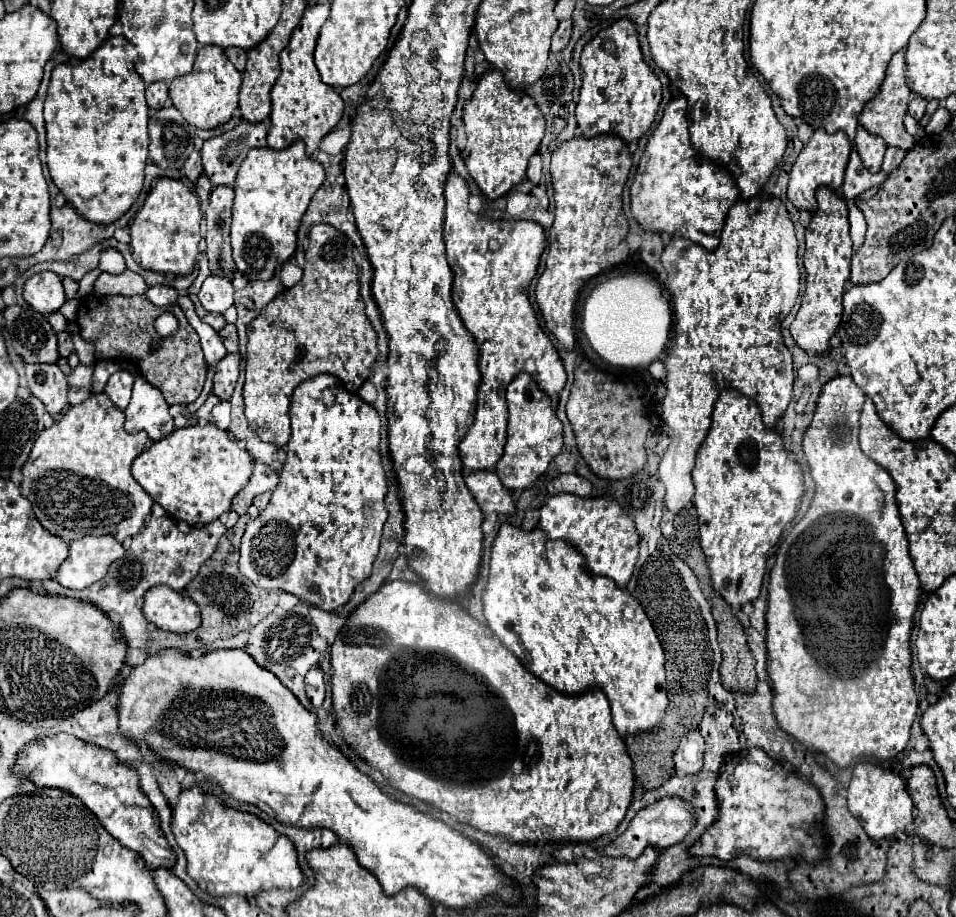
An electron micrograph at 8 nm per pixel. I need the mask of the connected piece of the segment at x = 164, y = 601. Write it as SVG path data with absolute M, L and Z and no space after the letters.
M155 586L145 594L143 614L157 628L175 634L191 632L201 624L199 606L169 586Z

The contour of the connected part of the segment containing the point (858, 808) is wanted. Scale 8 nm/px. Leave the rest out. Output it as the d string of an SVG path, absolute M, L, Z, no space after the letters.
M857 764L853 768L853 780L847 788L847 806L855 818L861 820L861 826L871 834L871 838L891 840L897 832L903 832L909 824L913 824L915 806L907 792L907 784L899 774L883 770L877 764Z

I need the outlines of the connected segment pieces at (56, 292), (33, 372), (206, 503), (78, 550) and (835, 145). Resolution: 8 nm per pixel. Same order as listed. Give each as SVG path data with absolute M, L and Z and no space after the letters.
M39 272L33 274L23 286L23 298L37 312L55 312L65 302L65 292L61 278L55 272Z
M25 364L25 376L29 390L45 404L51 416L67 408L69 384L57 364Z
M209 422L173 430L141 452L131 466L133 478L143 490L161 504L173 520L185 520L191 526L209 524L225 514L237 490L249 482L251 470L253 458L249 452L241 450L229 432Z
M87 536L69 544L69 556L57 570L57 582L71 590L83 590L107 574L111 562L125 554L111 536Z
M815 130L815 134L809 138L809 142L803 146L801 154L797 156L793 168L791 168L791 178L789 178L789 188L787 188L787 198L793 202L795 208L815 212L817 202L815 202L815 190L819 186L829 186L837 190L843 184L845 168L849 162L851 154L851 142L845 132L835 132L827 134L825 130Z

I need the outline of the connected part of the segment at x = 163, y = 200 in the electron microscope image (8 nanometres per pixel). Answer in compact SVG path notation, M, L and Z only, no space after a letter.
M161 176L149 190L143 208L135 214L131 228L131 252L135 262L145 270L161 274L185 276L193 270L201 242L201 210L199 200L191 188L181 180Z

